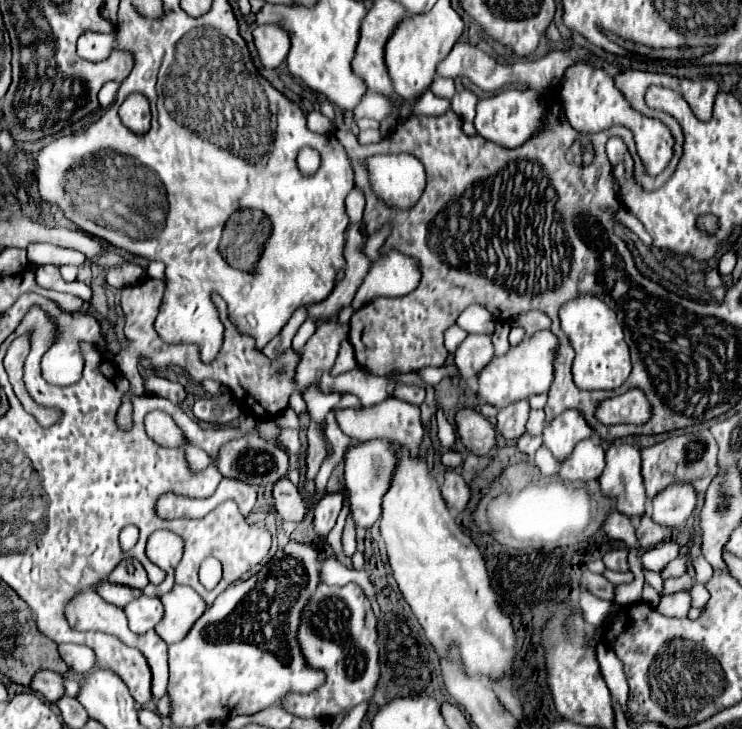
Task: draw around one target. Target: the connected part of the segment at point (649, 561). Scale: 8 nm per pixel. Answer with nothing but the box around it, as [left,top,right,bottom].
[642,540,680,572]

